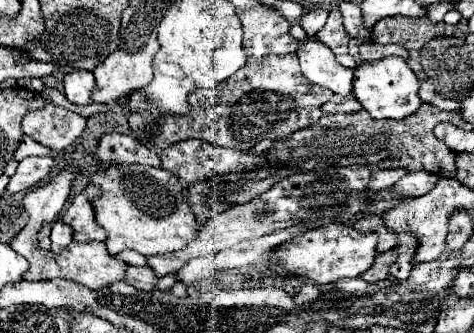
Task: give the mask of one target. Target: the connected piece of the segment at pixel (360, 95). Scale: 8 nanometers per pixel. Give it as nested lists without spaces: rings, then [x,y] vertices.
[[[391,55],[391,57],[379,59],[379,61],[361,63],[355,69],[355,77],[353,77],[355,99],[375,119],[405,119],[411,113],[415,113],[421,105],[417,91],[419,91],[419,79],[415,77],[415,73],[409,69],[405,59],[401,59],[401,57]]]

